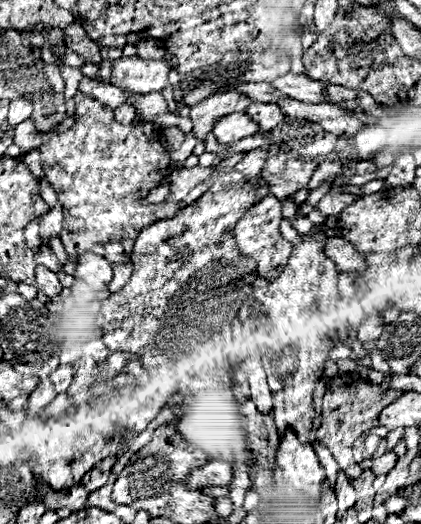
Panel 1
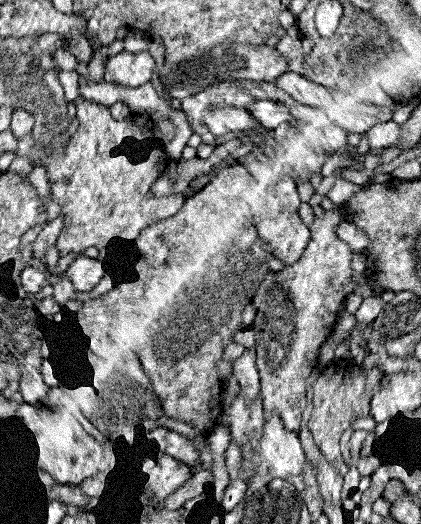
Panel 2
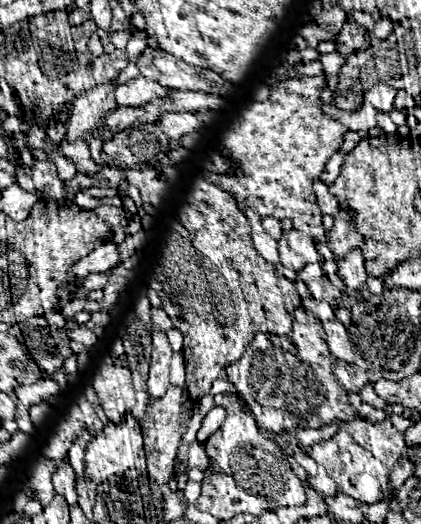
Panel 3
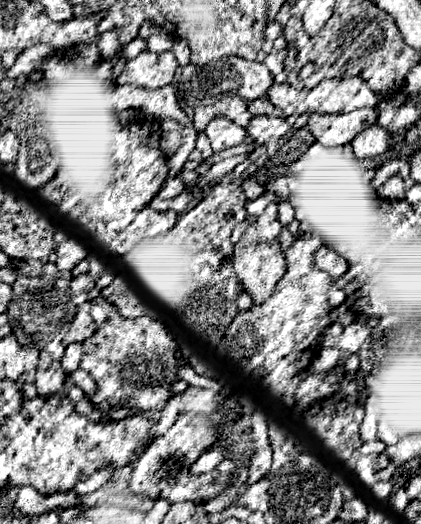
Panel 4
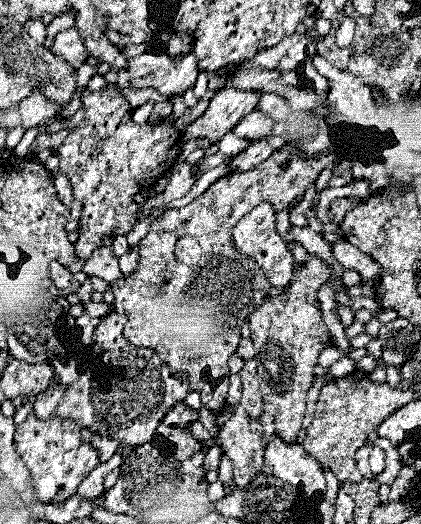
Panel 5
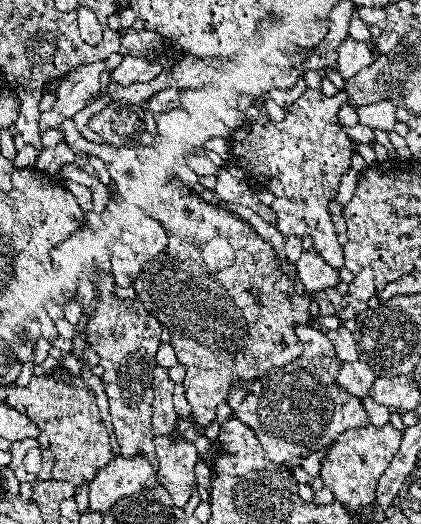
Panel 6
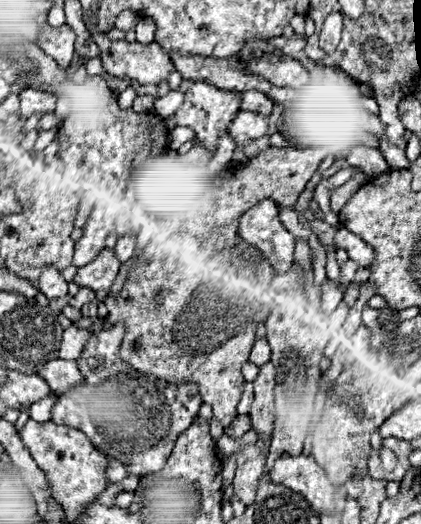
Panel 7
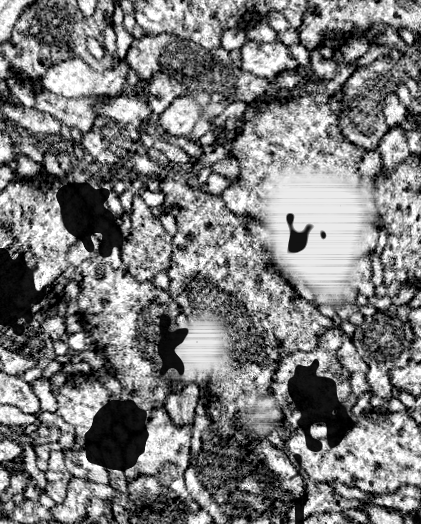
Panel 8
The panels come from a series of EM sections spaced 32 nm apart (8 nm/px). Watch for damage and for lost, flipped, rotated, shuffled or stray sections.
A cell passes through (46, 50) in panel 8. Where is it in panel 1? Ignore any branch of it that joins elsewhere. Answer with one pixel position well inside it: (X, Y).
(365, 58)

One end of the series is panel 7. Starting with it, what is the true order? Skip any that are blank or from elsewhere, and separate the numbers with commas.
7, 6, 5, 3, 1, 2, 4, 8

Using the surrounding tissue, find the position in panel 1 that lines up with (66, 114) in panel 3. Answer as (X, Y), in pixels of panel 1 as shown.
(370, 106)

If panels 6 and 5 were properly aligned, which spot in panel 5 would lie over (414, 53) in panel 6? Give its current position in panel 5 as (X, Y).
(7, 39)

